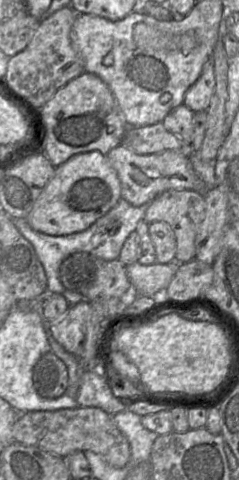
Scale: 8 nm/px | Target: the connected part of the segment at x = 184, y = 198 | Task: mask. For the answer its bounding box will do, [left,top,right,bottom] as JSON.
[144,190,204,263]

